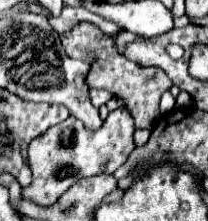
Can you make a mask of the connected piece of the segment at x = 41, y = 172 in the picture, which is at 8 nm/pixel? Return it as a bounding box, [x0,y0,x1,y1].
[22,109,136,205]

